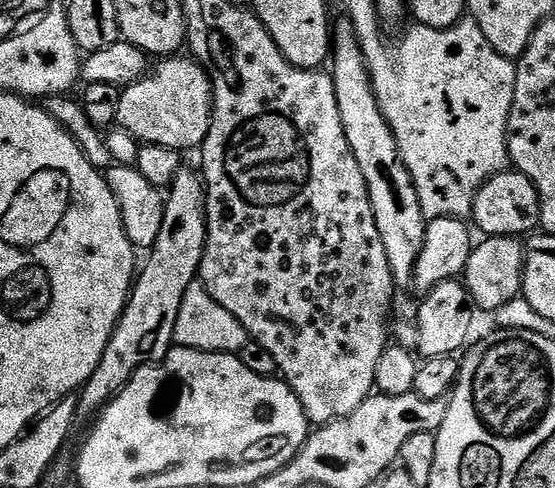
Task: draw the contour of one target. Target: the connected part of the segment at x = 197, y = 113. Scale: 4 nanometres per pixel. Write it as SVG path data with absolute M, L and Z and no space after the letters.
M174 54L158 59L142 80L136 80L122 91L117 124L142 145L197 150L205 143L205 135L209 132L209 123L213 117L213 85L196 60L184 60L183 57Z

